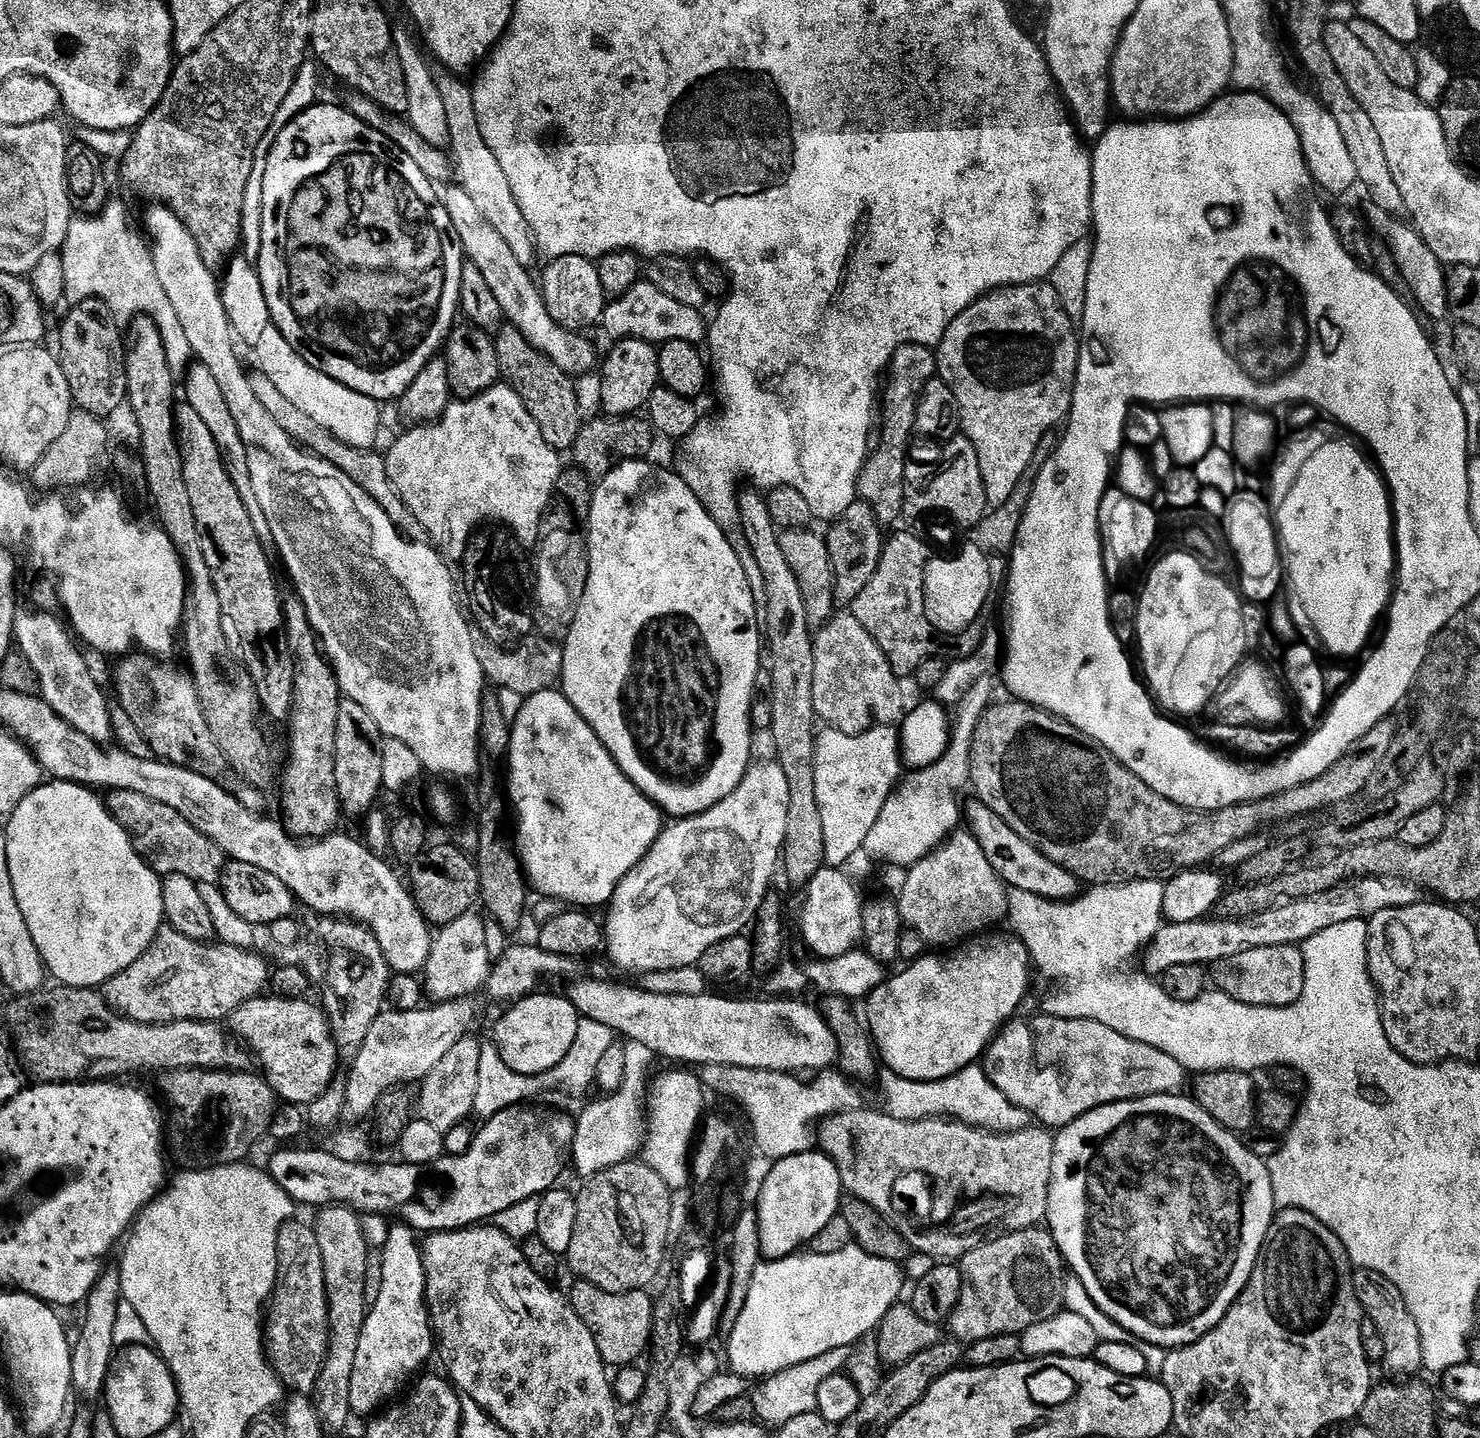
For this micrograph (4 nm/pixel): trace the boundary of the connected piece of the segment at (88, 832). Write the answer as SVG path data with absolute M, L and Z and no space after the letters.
M52 780L41 783L40 787L33 790L7 817L6 827L8 845L6 856L9 859L10 879L14 886L14 896L18 907L22 910L22 916L29 927L30 936L34 940L37 950L40 951L44 966L50 973L51 979L56 979L57 985L65 988L90 988L99 989L110 978L122 974L156 941L162 925L165 923L162 876L159 871L145 857L137 851L133 837L118 822L115 815L108 813L108 808L96 796L97 793L91 787L82 784L71 784L65 780Z

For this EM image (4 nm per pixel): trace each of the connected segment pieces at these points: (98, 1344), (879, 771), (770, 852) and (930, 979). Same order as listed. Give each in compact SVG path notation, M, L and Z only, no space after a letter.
M105 1271L98 1283L92 1288L86 1301L86 1320L80 1332L80 1338L73 1345L71 1360L72 1386L77 1395L97 1398L103 1393L104 1384L114 1359L116 1345L116 1324L118 1322L118 1304L122 1302L121 1278L117 1271Z
M877 726L860 736L843 736L835 730L824 730L824 733L814 740L810 764L810 794L816 799L814 812L824 835L824 864L830 868L840 868L856 851L859 853L863 849L866 834L870 834L874 822L878 820L878 814L882 812L882 806L888 801L888 797L893 795L895 788L892 787L901 779L900 733L892 726Z
M749 786L743 787L742 789L737 789L735 794L727 796L721 804L715 804L714 807L710 809L709 812L703 812L702 814L698 814L697 816L686 816L680 819L677 819L675 822L672 822L672 825L669 828L665 827L663 831L661 831L660 835L657 836L656 841L653 842L652 845L649 846L648 852L644 855L643 858L634 866L634 870L630 870L630 874L626 874L626 878L622 878L622 882L616 888L616 893L613 894L610 907L607 909L608 917L605 920L602 920L602 940L603 943L606 945L606 952L608 948L608 956L610 959L613 960L614 963L617 964L618 967L621 968L624 972L672 972L675 968L688 968L691 966L699 965L700 960L703 958L703 955L706 954L711 947L714 947L716 943L720 943L723 940L729 940L732 937L739 937L741 933L744 931L743 928L753 923L755 921L761 906L764 905L764 898L765 896L769 895L770 888L768 888L768 883L772 880L772 871L777 871L778 865L781 863L782 860L782 853L784 851L784 846L787 839L787 833L790 828L790 819L788 820L788 812L785 808L786 802L784 799L780 798L777 800L776 804L774 801L770 800L767 802L767 808L760 808L760 792L756 788L748 788Z
M977 935L945 951L948 952L945 956L924 956L914 961L897 976L889 975L866 997L868 1035L883 1067L885 1064L896 1078L932 1083L963 1073L964 1068L987 1053L988 1045L996 1039L1002 1026L1019 1013L1016 1011L1028 992L1028 951L1018 938L988 935Z

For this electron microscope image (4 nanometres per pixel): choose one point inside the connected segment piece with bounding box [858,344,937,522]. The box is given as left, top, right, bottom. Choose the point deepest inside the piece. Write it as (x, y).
(882, 484)

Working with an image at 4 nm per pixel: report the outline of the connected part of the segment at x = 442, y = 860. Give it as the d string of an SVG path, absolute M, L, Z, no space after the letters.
M455 846L433 848L417 857L407 869L412 879L412 896L420 915L432 926L443 926L462 918L477 907L480 875L471 855L463 856Z

